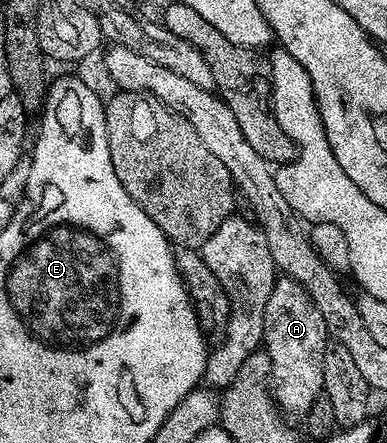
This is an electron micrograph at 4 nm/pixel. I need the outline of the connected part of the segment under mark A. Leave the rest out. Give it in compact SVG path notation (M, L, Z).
M287 278L277 279L274 290L270 290L270 302L266 302L266 318L264 319L263 351L270 358L270 387L272 399L285 417L303 418L307 416L310 406L324 390L324 351L330 342L326 322L322 322L322 314L318 314L318 306L306 294L306 290L298 282Z

